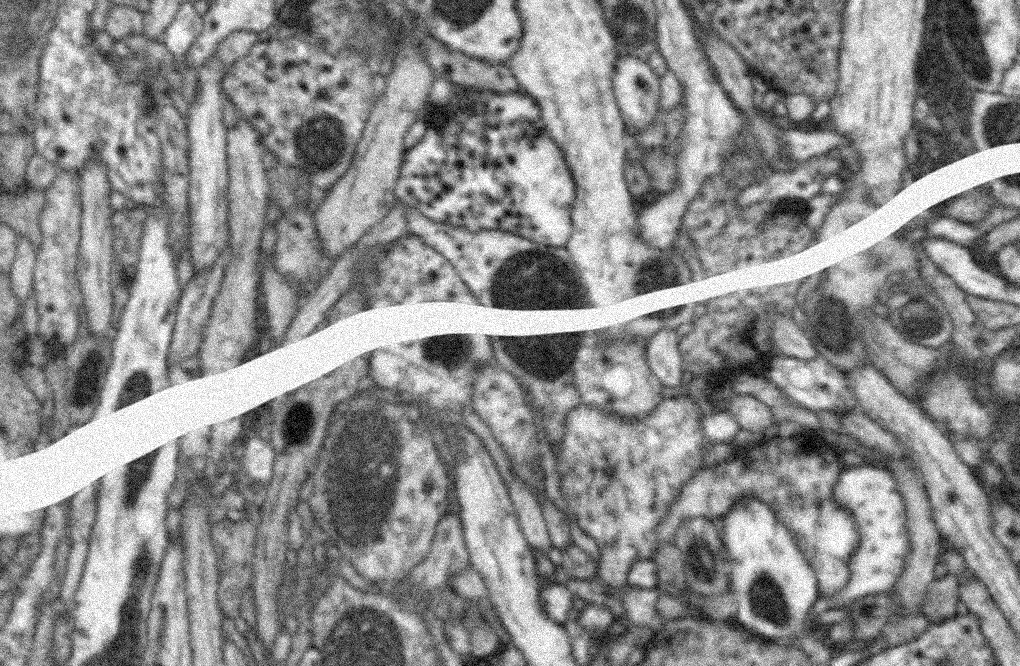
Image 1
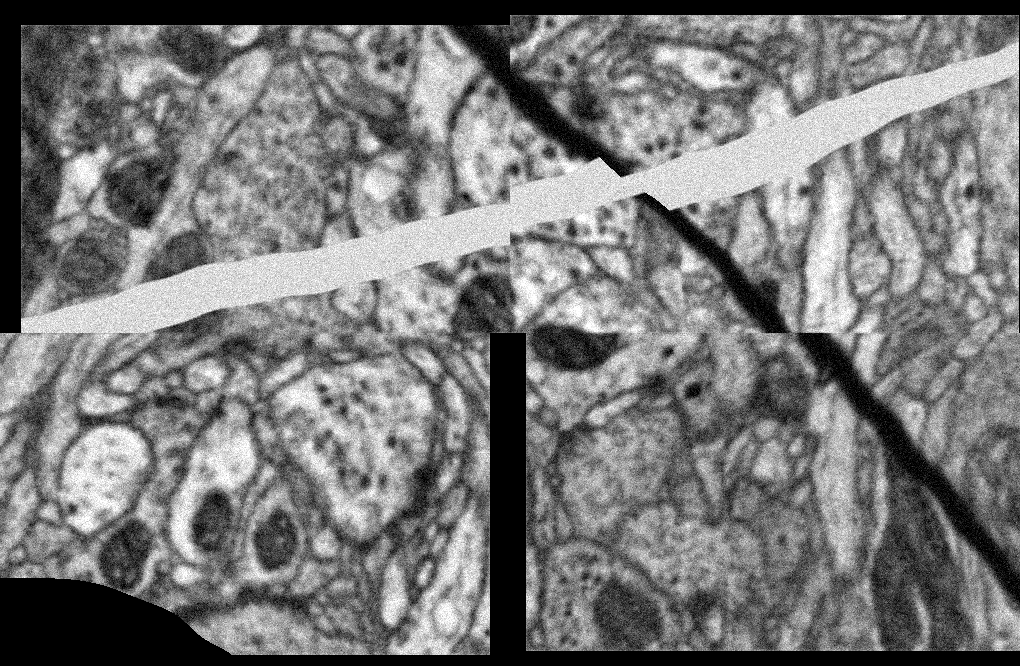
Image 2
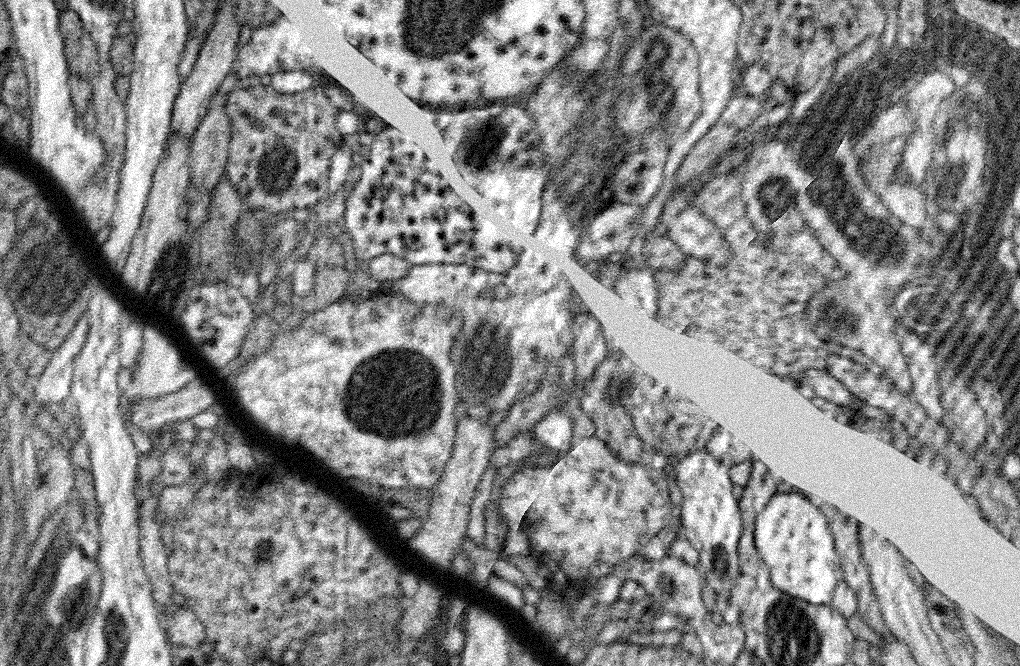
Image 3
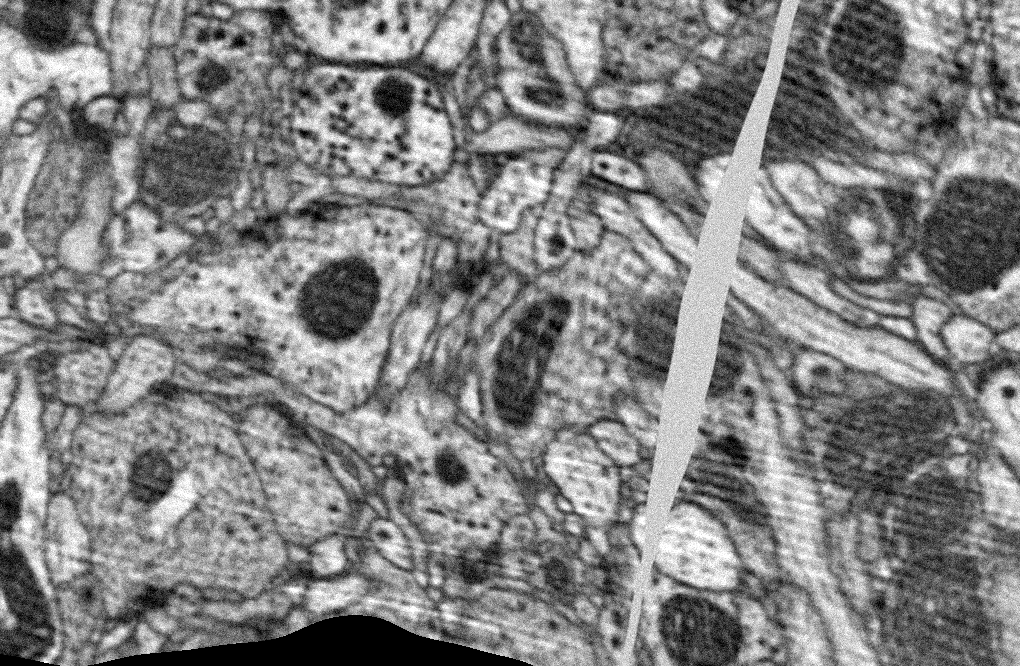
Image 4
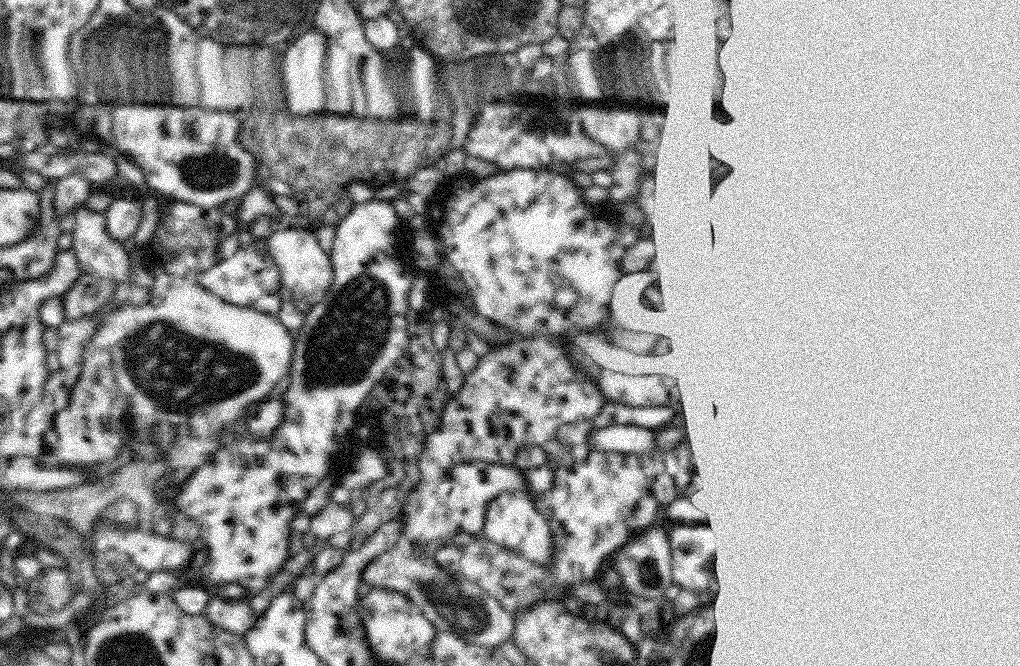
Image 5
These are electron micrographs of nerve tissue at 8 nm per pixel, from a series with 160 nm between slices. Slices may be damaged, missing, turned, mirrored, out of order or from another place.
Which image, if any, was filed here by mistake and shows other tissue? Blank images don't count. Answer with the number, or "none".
5

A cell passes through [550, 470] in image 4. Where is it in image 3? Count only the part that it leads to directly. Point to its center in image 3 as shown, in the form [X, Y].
[712, 522]

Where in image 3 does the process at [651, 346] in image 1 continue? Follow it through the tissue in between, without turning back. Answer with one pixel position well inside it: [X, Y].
[637, 292]

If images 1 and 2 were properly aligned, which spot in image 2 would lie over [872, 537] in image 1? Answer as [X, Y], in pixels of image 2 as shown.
[91, 485]

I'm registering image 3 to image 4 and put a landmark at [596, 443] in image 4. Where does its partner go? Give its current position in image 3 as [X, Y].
[716, 439]

